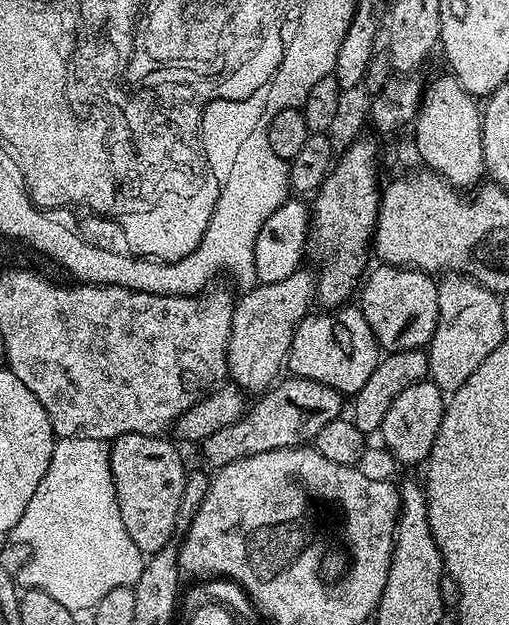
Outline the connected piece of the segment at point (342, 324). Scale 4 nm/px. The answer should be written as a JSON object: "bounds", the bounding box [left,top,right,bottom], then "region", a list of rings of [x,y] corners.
{"bounds":[286,307,381,395],"region":[[[340,307],[330,311],[319,311],[314,315],[303,318],[295,327],[293,343],[287,352],[286,368],[296,377],[313,379],[317,383],[325,383],[325,387],[333,387],[336,391],[344,395],[353,395],[365,387],[369,375],[378,367],[381,360],[381,350],[376,341],[369,323],[365,323],[365,315],[358,307]]]}

